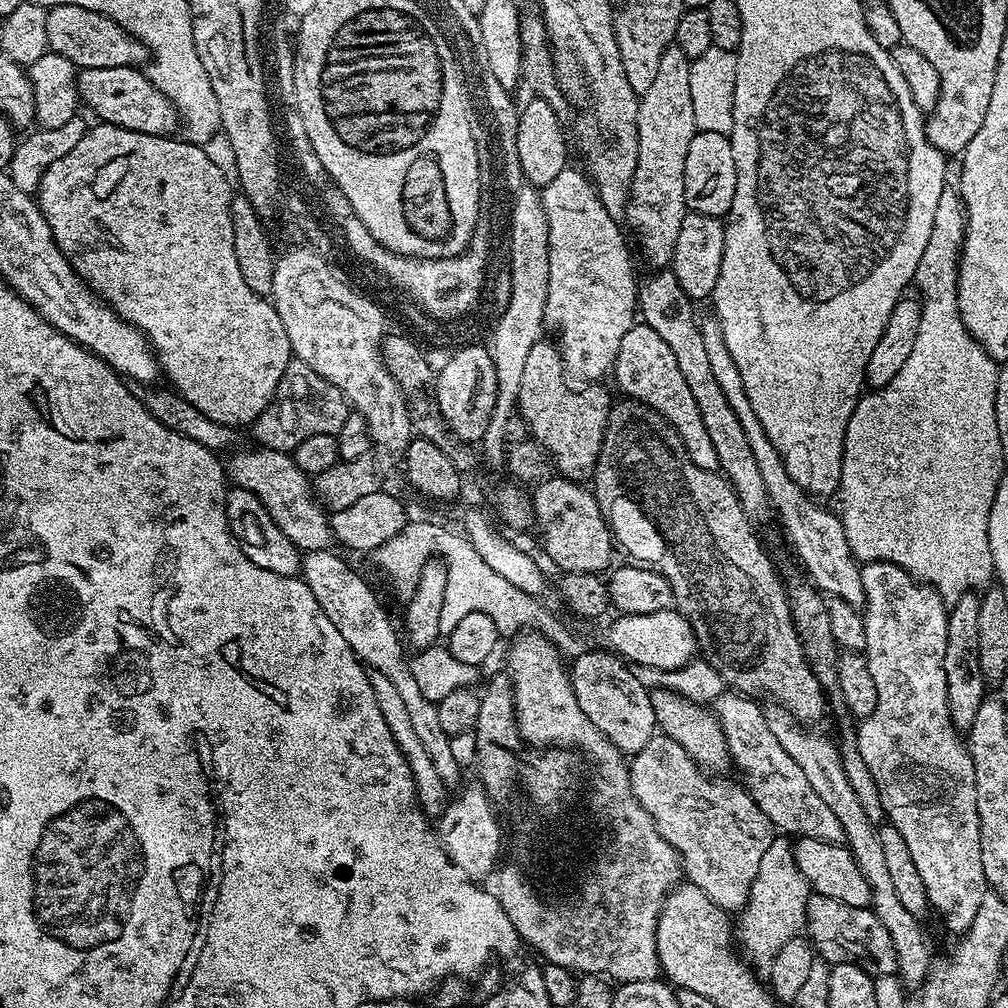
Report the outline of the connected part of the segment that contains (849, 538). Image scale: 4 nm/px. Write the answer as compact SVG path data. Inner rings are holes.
M946 182L942 186L942 194L938 198L938 210L934 213L934 227L930 230L930 239L926 241L926 250L922 250L922 262L918 262L914 288L917 288L922 323L918 326L918 339L914 341L914 350L910 358L906 358L906 366L894 374L894 382L886 382L886 386L875 390L868 390L861 395L860 401L854 406L854 414L850 414L850 422L846 426L844 439L844 457L840 471L840 508L838 515L846 530L846 542L850 546L853 557L861 565L873 564L881 560L890 562L902 570L910 573L921 584L928 584L936 589L936 593L946 602L955 602L962 594L970 590L980 590L991 585L994 580L992 555L990 554L990 538L988 537L988 519L990 506L994 502L994 494L998 490L998 482L1005 471L1006 458L1002 454L1002 446L998 438L998 422L994 402L996 401L996 373L997 361L986 354L984 347L977 342L966 330L958 310L958 294L956 293L956 271L960 268L960 246L964 243L964 200L960 196L960 189L955 183ZM896 388L896 416L886 416L886 404L892 400L880 400L890 396L890 390Z

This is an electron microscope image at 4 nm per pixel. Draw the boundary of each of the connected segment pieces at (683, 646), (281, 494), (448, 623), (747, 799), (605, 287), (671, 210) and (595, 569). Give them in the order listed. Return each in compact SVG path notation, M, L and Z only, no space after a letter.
M676 609L654 611L646 615L622 614L617 618L608 630L608 646L623 659L655 671L679 670L693 661L698 650L696 635L688 620Z
M252 447L249 452L231 453L233 456L226 460L227 479L237 488L258 494L258 498L274 518L278 530L282 530L282 534L286 534L286 538L290 538L290 542L294 542L297 548L305 553L331 549L334 539L329 524L330 516L314 495L314 484L310 476L292 461L293 457L289 453Z
M428 520L408 522L394 538L373 551L376 564L392 579L392 584L403 594L409 594L418 586L418 578L428 560L439 558L448 567L446 578L445 601L442 605L441 633L447 634L466 618L466 614L486 613L498 626L501 637L512 638L522 631L537 630L565 657L575 658L580 655L580 640L554 616L535 596L523 592L482 560L470 540L459 532L451 532L440 524L431 524Z
M663 734L652 736L650 742L646 742L646 746L642 746L642 750L631 757L628 781L632 783L634 798L638 798L642 810L650 814L658 834L662 834L662 838L680 856L680 866L687 883L698 886L702 894L709 896L729 914L743 909L754 886L762 854L766 854L774 839L771 821L747 791L739 783L727 784L724 778L713 778L706 774L705 769L696 764L678 742L674 742L674 738Z
M575 166L562 170L540 192L540 201L548 223L548 253L550 254L550 278L546 294L547 323L556 327L560 335L558 347L564 357L567 371L573 377L581 376L584 382L600 382L603 376L609 375L615 365L618 346L622 338L632 329L638 316L638 279L632 273L632 256L628 253L628 244L620 233L621 225L610 214L598 198L596 188L583 171Z
M669 46L662 54L662 63L658 66L658 75L650 85L650 90L640 97L638 106L638 166L634 170L632 195L628 202L626 224L637 232L636 240L640 243L640 252L660 270L671 265L674 254L674 242L678 242L678 234L682 230L682 218L688 213L686 194L686 150L690 150L690 142L698 131L694 122L694 101L690 99L690 70L692 61L682 50Z
M551 476L533 487L531 491L533 521L543 535L547 556L563 573L601 573L612 558L614 538L603 507L585 485Z

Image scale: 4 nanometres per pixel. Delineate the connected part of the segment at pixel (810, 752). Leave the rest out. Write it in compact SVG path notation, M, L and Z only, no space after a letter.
M772 706L766 712L770 730L774 730L774 738L790 757L794 758L802 768L810 786L814 788L818 797L822 798L830 806L831 813L842 822L842 830L845 831L843 843L852 852L854 862L858 862L858 870L862 870L862 878L870 882L870 894L872 895L871 909L878 922L890 930L890 939L894 942L894 954L898 954L898 966L896 971L908 990L915 990L928 979L928 969L934 963L934 955L928 949L928 940L920 929L921 921L906 906L902 906L902 898L898 898L896 889L897 873L890 870L889 864L882 851L882 842L878 842L876 825L862 810L862 802L858 802L858 794L854 794L854 786L850 786L850 778L846 778L844 763L840 757L840 749L832 744L824 736L819 736L816 730L797 722L791 714L782 707Z

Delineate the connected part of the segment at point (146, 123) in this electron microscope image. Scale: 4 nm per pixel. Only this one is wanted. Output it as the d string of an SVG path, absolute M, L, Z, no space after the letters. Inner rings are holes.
M139 67L82 68L76 77L76 85L83 107L89 108L97 121L151 136L171 137L175 133L172 131L178 125L176 105L152 85Z

